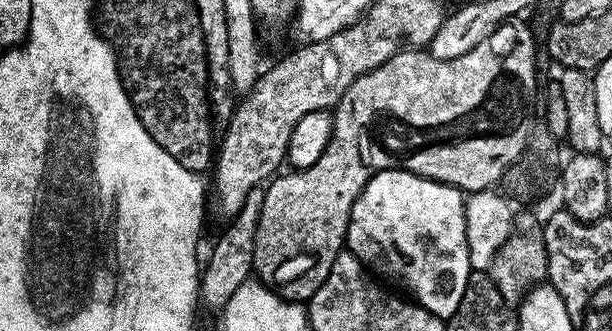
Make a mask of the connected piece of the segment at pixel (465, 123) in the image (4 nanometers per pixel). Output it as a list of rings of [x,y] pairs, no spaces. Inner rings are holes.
[[[519,22],[502,23],[489,38],[485,38],[475,49],[452,60],[438,60],[427,50],[400,50],[381,66],[377,66],[371,72],[357,78],[353,82],[353,86],[349,86],[349,90],[345,90],[345,94],[333,109],[331,130],[323,145],[323,153],[317,158],[317,162],[306,165],[302,169],[304,172],[291,172],[288,176],[276,175],[266,185],[267,193],[264,194],[263,200],[261,199],[259,204],[259,221],[253,246],[253,272],[260,283],[277,293],[283,300],[296,302],[310,300],[311,295],[325,282],[325,278],[329,278],[329,270],[333,270],[333,262],[337,258],[337,254],[344,251],[353,202],[357,202],[361,190],[369,182],[369,178],[373,178],[377,172],[384,172],[390,168],[404,168],[406,172],[423,176],[427,180],[435,180],[439,184],[451,184],[454,188],[467,194],[482,192],[502,181],[503,175],[515,167],[524,153],[528,151],[529,141],[533,135],[531,115],[535,112],[535,41],[537,40],[526,23],[525,25],[517,23]]]

